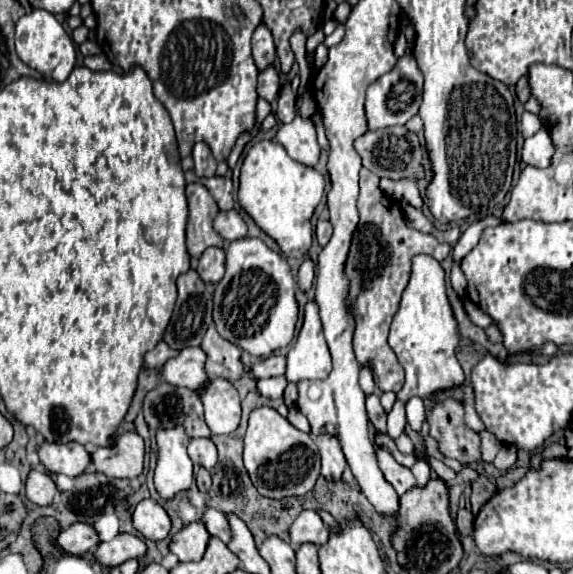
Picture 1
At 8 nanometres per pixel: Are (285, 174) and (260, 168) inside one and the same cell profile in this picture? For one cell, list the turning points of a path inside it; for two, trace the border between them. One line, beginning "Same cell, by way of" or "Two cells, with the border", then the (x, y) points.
Same cell, by way of (272, 173)

